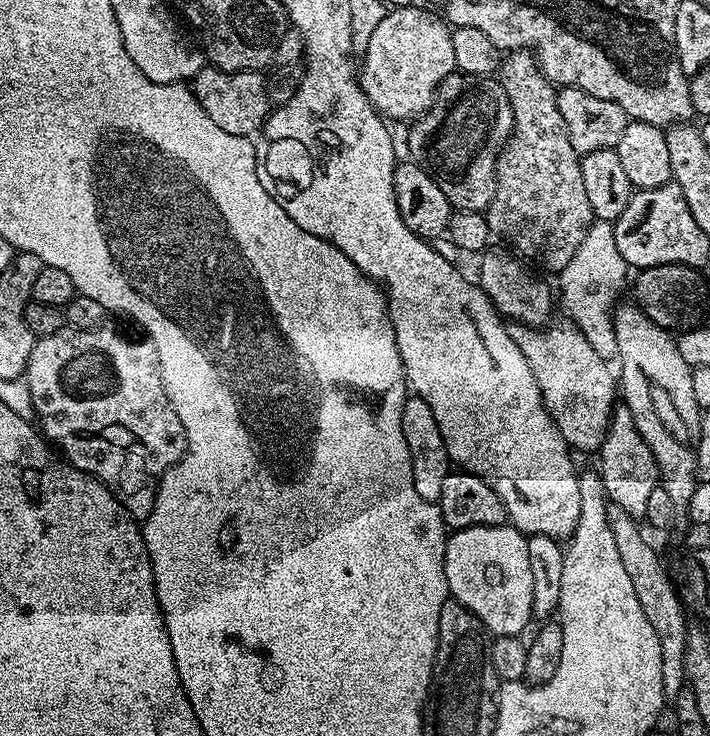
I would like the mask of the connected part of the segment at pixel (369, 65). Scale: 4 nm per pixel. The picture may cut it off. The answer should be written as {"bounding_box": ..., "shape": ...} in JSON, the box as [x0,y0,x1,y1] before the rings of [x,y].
{"bounding_box":[358,8,456,122],"shape":[[[392,8],[371,35],[370,44],[358,64],[358,79],[373,108],[389,121],[411,122],[424,115],[436,98],[436,88],[456,71],[452,28],[441,17],[440,20],[424,8]]]}

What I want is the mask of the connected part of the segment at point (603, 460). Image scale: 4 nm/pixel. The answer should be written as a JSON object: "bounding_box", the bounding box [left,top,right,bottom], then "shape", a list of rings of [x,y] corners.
{"bounding_box":[598,407,660,518],"shape":[[[613,407],[612,419],[598,449],[599,456],[598,471],[604,483],[604,495],[611,503],[622,506],[626,514],[643,518],[647,504],[657,495],[660,471],[654,462],[654,454],[650,454],[650,446],[646,446],[642,434],[638,434],[638,426],[634,426],[634,418],[628,408]]]}

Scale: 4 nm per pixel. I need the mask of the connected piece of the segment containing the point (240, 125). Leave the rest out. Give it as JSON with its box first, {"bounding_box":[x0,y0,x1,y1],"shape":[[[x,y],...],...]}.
{"bounding_box":[190,66,270,137],"shape":[[[206,66],[194,77],[190,87],[198,98],[206,118],[226,130],[226,134],[255,137],[268,118],[270,103],[267,96],[266,76],[263,71],[224,72],[221,68]]]}

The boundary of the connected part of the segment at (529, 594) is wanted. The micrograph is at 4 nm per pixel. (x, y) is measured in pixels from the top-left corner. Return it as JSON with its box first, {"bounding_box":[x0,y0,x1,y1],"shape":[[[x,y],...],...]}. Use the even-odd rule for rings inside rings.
{"bounding_box":[444,523,534,637],"shape":[[[511,523],[455,529],[446,542],[444,573],[451,599],[457,600],[466,606],[466,610],[474,613],[493,637],[520,636],[523,628],[533,623],[534,578],[530,575],[528,536],[513,528]]]}

